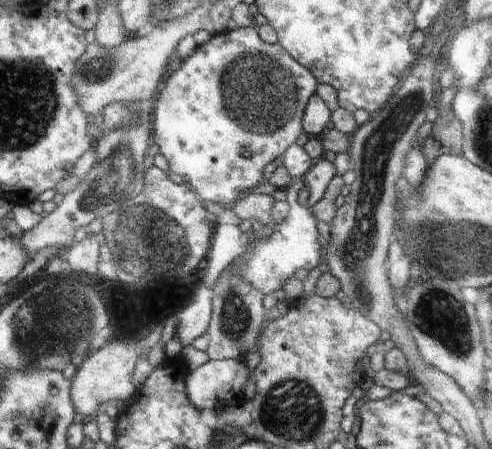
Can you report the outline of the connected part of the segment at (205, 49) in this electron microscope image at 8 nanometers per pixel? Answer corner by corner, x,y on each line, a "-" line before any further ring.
254,25
234,30
224,30
224,33
216,34
209,42
197,47
192,56
182,63
182,67
169,75
161,88
160,95
155,99
155,137
154,142
157,150
160,151
169,161
170,170
182,175
187,183
199,194
204,201
214,201
220,206
227,207
233,203
240,203
256,187
268,181
268,167
276,163
289,147
300,143
300,135
304,135
303,114
306,113
310,99
320,91
320,82
311,71
298,63
280,44
269,44
257,31

